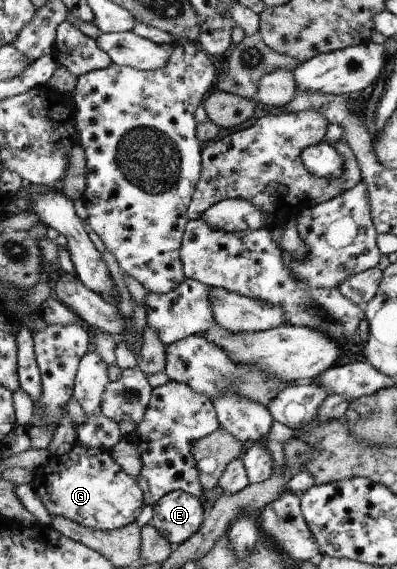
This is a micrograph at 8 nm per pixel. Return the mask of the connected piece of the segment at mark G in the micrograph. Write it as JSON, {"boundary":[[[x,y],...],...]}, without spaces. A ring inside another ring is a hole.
{"boundary":[[[75,443],[70,453],[52,455],[46,465],[42,466],[37,481],[33,484],[35,492],[49,514],[63,515],[87,528],[102,525],[104,531],[112,531],[136,521],[144,505],[143,491],[137,480],[130,477],[111,456],[111,452],[91,448]]]}

